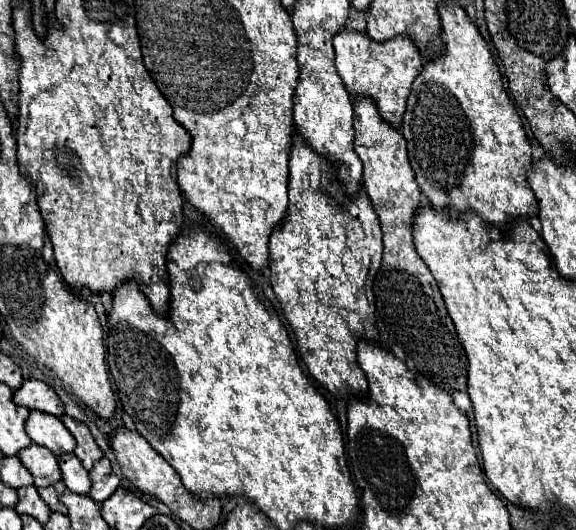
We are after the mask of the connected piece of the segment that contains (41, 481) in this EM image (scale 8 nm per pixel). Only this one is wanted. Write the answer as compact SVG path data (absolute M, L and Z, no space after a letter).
M32 444L28 448L22 448L18 452L18 458L28 468L28 472L34 476L36 486L50 486L62 480L58 460L48 448Z

